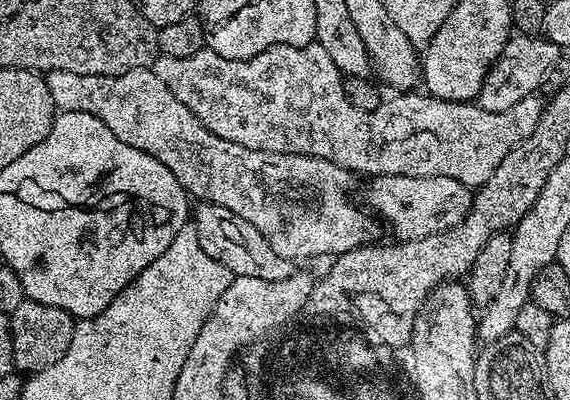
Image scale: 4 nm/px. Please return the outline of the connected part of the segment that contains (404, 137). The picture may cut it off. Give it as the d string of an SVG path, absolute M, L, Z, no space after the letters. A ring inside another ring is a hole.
M316 42L304 44L301 48L299 46L287 46L286 44L271 46L266 52L258 56L252 56L250 60L228 60L206 47L187 58L158 55L157 59L151 65L151 71L160 78L163 86L167 86L167 90L171 90L171 94L175 94L175 98L179 98L179 102L183 102L183 106L187 106L187 110L191 110L191 114L195 114L195 118L199 118L199 122L203 122L203 126L207 126L207 130L211 134L215 134L219 138L227 138L227 142L239 142L239 146L247 146L251 150L307 154L315 158L327 158L328 160L335 161L342 168L349 169L354 174L369 172L368 175L370 177L442 176L443 178L455 178L467 185L470 190L476 190L485 184L487 178L491 178L491 174L495 174L495 166L499 166L499 162L503 162L503 158L507 158L507 154L511 154L511 150L515 150L515 146L519 146L519 142L523 142L523 138L527 138L531 134L531 130L535 130L543 107L542 101L537 101L538 97L531 95L523 98L523 102L515 102L515 106L511 110L507 110L506 112L492 112L491 110L478 108L476 103L473 102L440 100L428 94L416 96L418 94L416 91L409 90L404 94L393 94L390 100L388 97L387 102L381 103L376 112L364 112L363 110L356 109L348 101L346 94L344 94L344 82L341 71L337 69L335 62L331 62L330 56L327 55L327 50L323 50L323 46Z

